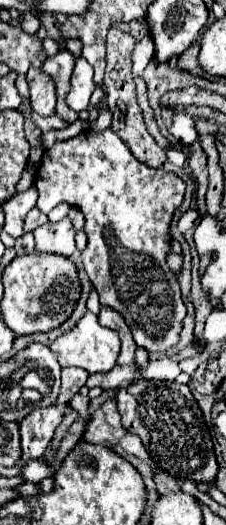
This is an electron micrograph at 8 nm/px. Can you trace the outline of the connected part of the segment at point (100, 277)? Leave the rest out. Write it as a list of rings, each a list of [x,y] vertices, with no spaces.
[[[87,129],[83,133],[79,133],[77,137],[73,139],[67,139],[67,141],[55,141],[53,147],[49,147],[41,159],[41,165],[37,169],[37,175],[35,175],[35,187],[39,191],[39,201],[37,201],[37,207],[43,211],[43,213],[49,213],[55,205],[59,203],[69,203],[71,207],[77,207],[83,211],[85,215],[85,233],[87,233],[87,247],[83,251],[83,265],[85,265],[85,271],[95,287],[95,291],[99,293],[101,297],[101,305],[103,307],[109,307],[117,313],[123,315],[125,323],[129,325],[131,333],[133,333],[133,339],[137,343],[137,347],[143,347],[147,353],[163,353],[163,351],[169,351],[171,347],[177,345],[179,341],[179,333],[183,329],[183,319],[187,315],[187,307],[181,299],[181,289],[179,289],[179,281],[177,281],[177,275],[167,267],[167,255],[171,253],[171,235],[169,235],[169,223],[175,215],[175,211],[181,207],[183,203],[183,193],[185,193],[185,183],[175,175],[175,173],[167,173],[167,171],[159,171],[159,169],[151,169],[147,165],[143,165],[141,161],[137,161],[133,157],[133,153],[129,151],[129,147],[123,145],[123,141],[111,131],[111,129],[105,129],[101,133],[93,131],[93,129]]]

